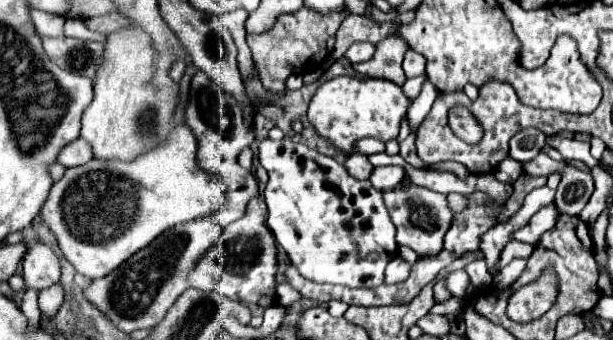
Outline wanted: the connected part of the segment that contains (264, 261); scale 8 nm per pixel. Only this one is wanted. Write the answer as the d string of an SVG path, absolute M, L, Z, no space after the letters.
M258 197L248 203L246 215L242 219L234 221L222 231L218 243L212 245L188 273L188 281L194 289L218 291L232 301L256 303L262 307L270 307L278 301L274 293L276 249L270 231L264 227L264 213L264 199Z

